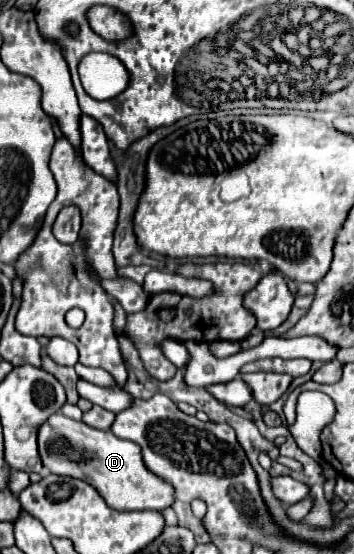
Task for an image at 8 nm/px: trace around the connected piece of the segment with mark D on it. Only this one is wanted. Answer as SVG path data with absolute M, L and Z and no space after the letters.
M63 414L49 416L39 426L39 454L45 468L53 474L65 474L71 478L87 480L99 490L107 506L115 510L163 510L175 502L171 486L155 478L141 458L141 448L135 442L121 440L111 432L91 428L79 420L67 418Z

